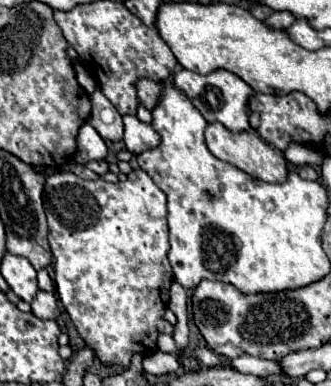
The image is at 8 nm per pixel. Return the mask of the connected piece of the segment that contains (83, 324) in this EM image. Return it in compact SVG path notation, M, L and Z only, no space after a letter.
M133 169L129 173L127 181L123 181L123 183L107 183L105 179L87 181L87 179L77 177L75 173L59 171L59 173L53 173L45 183L43 205L45 205L45 213L47 213L47 221L49 221L49 245L51 245L51 253L53 253L55 287L57 287L57 293L59 293L59 299L61 299L65 311L69 313L71 321L75 323L75 329L81 335L81 339L85 341L85 345L89 349L93 349L95 357L105 367L127 367L135 353L141 353L145 357L153 355L155 347L157 347L157 335L159 333L173 335L173 325L169 321L165 321L165 317L163 317L163 313L167 309L167 301L169 301L169 287L173 283L173 271L171 271L171 265L167 259L167 253L171 247L169 245L169 229L167 229L167 195L157 187L157 183L143 169Z

